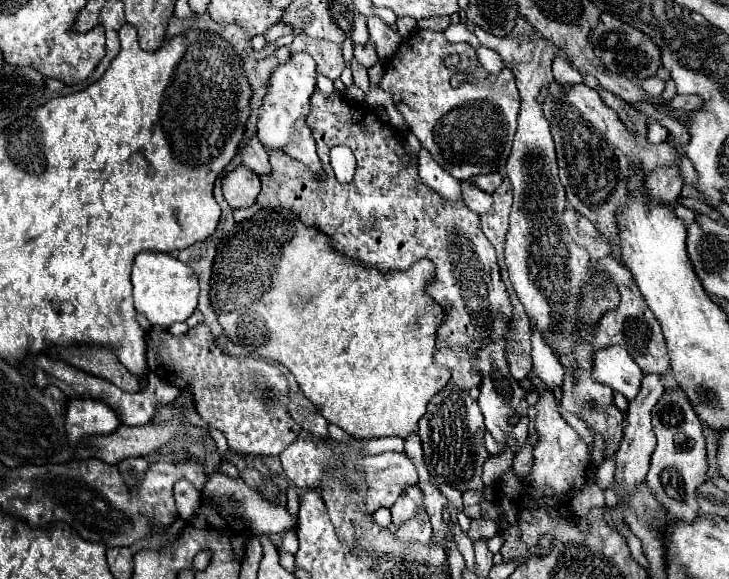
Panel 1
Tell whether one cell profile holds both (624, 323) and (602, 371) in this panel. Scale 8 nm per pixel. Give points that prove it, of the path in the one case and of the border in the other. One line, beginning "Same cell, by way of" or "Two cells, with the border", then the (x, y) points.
Two cells, with the border (594, 350), (605, 349), (609, 346), (625, 347), (627, 349), (627, 352), (629, 353), (629, 356), (633, 358), (633, 360), (641, 367), (644, 377)

